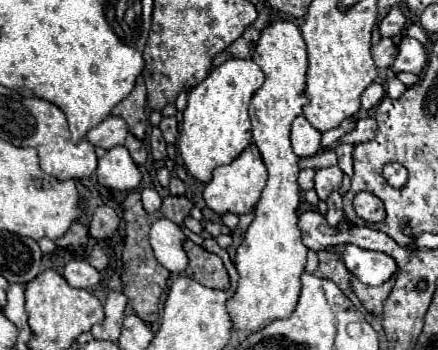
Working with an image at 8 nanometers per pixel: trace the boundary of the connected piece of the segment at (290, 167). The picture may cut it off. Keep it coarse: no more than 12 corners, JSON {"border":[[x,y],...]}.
{"border":[[289,21],[261,31],[249,117],[269,181],[235,255],[233,327],[293,313],[307,247],[291,123],[309,103]]}

